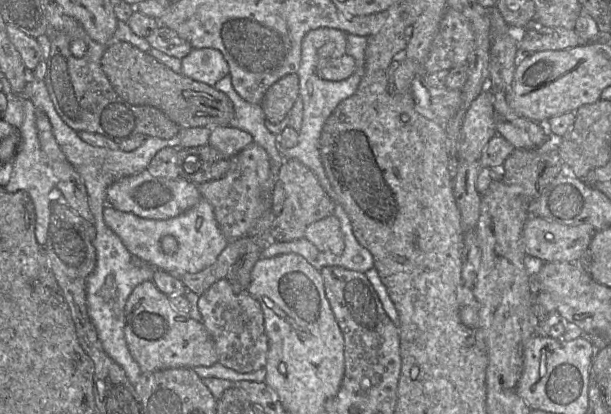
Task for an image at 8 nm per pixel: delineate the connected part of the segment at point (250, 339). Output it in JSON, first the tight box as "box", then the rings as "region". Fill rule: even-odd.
{"box":[198,279,268,373],"region":[[[221,279],[199,297],[198,308],[221,365],[239,373],[252,373],[265,367],[268,337],[264,315],[259,302],[248,291],[236,293],[227,279]]]}

